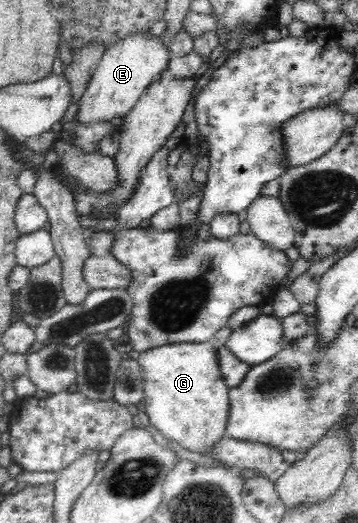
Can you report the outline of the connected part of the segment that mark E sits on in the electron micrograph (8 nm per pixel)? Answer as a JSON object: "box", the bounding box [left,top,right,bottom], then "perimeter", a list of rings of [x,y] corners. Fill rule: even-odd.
{"box":[75,31,171,124],"perimeter":[[[136,31],[132,35],[114,43],[103,53],[96,72],[92,75],[85,92],[78,102],[78,110],[75,119],[80,124],[111,123],[113,119],[124,119],[129,111],[132,111],[140,95],[163,73],[167,72],[167,65],[171,54],[167,47],[163,46],[161,37],[148,37],[147,31]]]}

